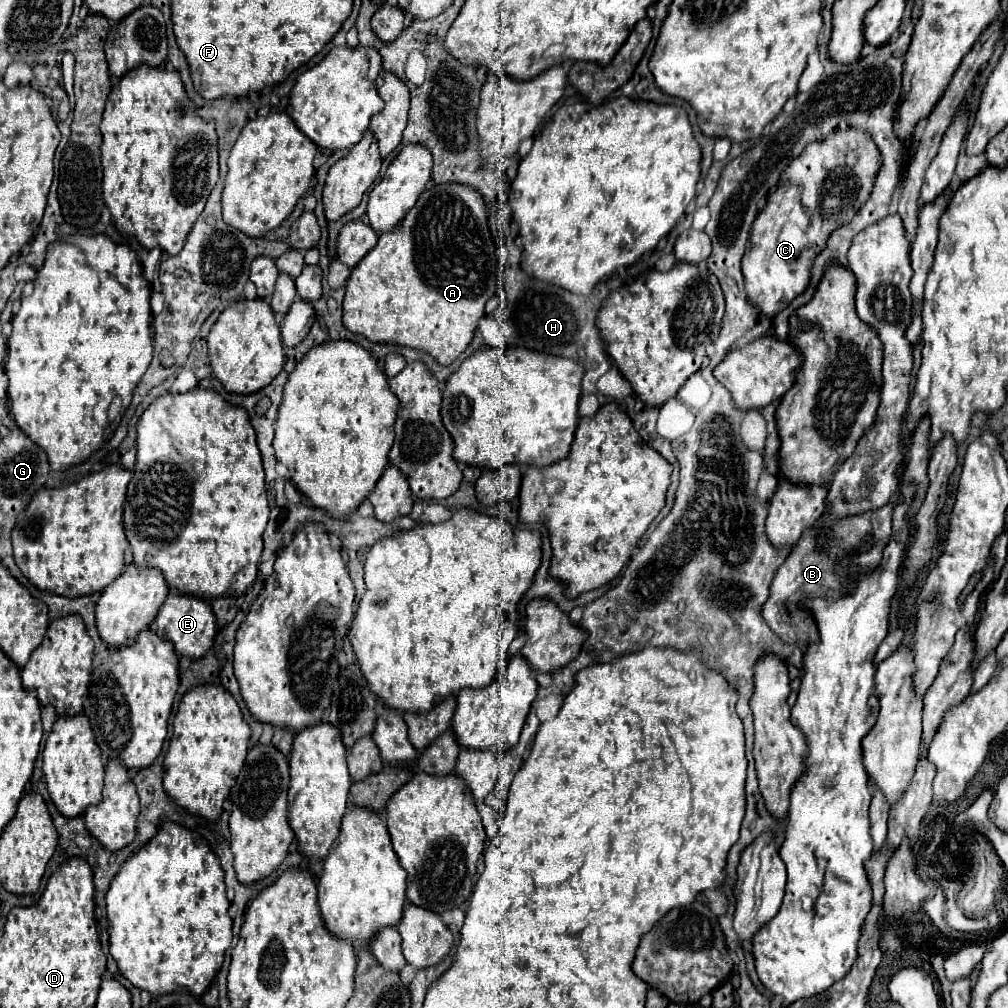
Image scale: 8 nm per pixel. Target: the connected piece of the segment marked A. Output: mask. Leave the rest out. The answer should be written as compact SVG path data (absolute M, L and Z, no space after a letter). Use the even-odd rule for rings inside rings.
M462 183L430 185L402 223L380 233L376 247L352 269L344 295L344 327L370 341L422 349L440 365L450 365L470 345L486 301L496 293L496 243L486 213L486 199L474 187Z

